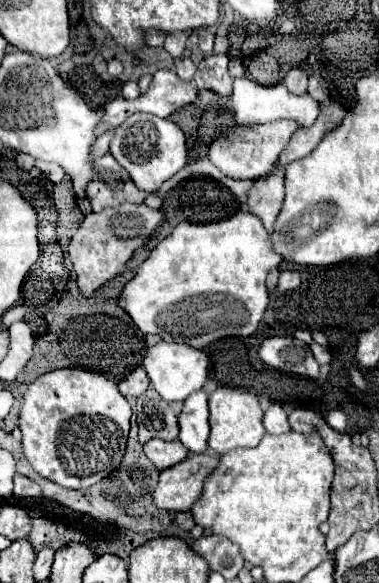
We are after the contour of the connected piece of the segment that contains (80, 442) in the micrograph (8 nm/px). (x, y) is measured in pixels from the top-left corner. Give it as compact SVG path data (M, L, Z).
M61 368L39 376L25 392L19 428L23 434L23 452L29 464L47 480L65 488L91 488L101 478L111 474L125 454L129 434L131 406L117 390L117 384L103 374L81 368Z

